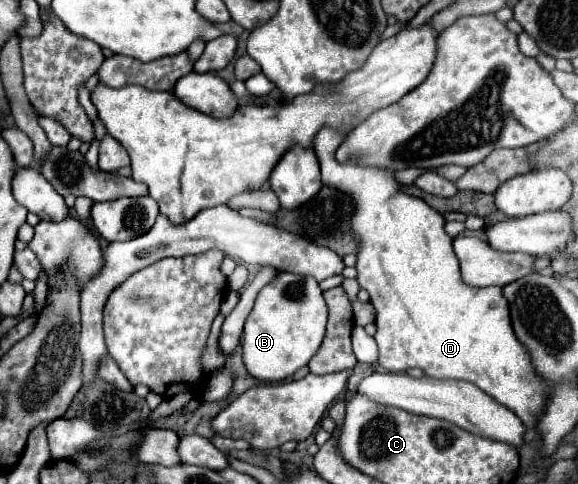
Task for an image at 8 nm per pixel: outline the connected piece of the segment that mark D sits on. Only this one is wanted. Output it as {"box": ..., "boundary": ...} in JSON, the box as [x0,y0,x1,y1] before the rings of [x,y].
{"box":[316,128,548,440],"boundary":[[[322,128],[316,134],[316,156],[320,162],[320,170],[322,170],[322,184],[326,186],[334,186],[340,188],[342,192],[348,192],[356,204],[356,212],[352,216],[352,230],[360,242],[360,252],[356,254],[358,262],[356,262],[356,270],[358,270],[358,284],[360,288],[364,288],[370,294],[370,304],[376,308],[376,334],[374,340],[378,344],[378,364],[388,370],[388,372],[406,372],[410,368],[420,368],[426,372],[426,376],[432,378],[458,378],[458,380],[466,380],[476,384],[480,390],[488,392],[488,396],[492,396],[494,400],[500,400],[500,404],[504,404],[506,408],[512,408],[512,412],[520,414],[520,420],[524,420],[524,424],[528,424],[528,440],[538,438],[536,432],[536,422],[538,416],[542,414],[542,410],[546,410],[546,402],[548,402],[548,386],[540,380],[538,372],[532,368],[532,362],[528,360],[528,352],[524,352],[524,346],[516,340],[514,332],[512,332],[512,324],[510,324],[510,312],[508,312],[508,304],[506,298],[502,294],[500,286],[488,286],[488,288],[470,288],[460,280],[460,270],[458,270],[458,258],[454,254],[452,248],[452,238],[444,232],[444,216],[438,214],[434,208],[430,208],[422,198],[416,196],[408,196],[400,190],[400,184],[394,180],[392,170],[382,170],[382,168],[360,168],[358,164],[340,164],[334,160],[334,152],[336,148],[342,144],[344,134],[340,132],[332,132],[330,128]]]}

